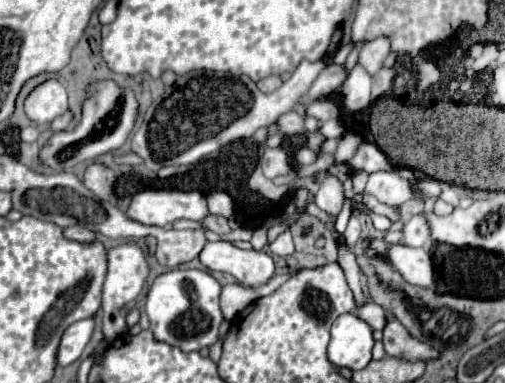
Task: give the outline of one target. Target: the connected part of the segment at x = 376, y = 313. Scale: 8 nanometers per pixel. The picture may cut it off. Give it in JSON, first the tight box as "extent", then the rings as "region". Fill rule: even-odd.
{"extent":[354,302,390,330],"region":[[[370,302],[370,304],[362,306],[362,308],[356,308],[354,314],[360,316],[362,320],[366,320],[372,326],[372,330],[384,330],[384,326],[388,324],[388,318],[390,318],[388,312],[382,306],[374,304],[374,302]]]}

